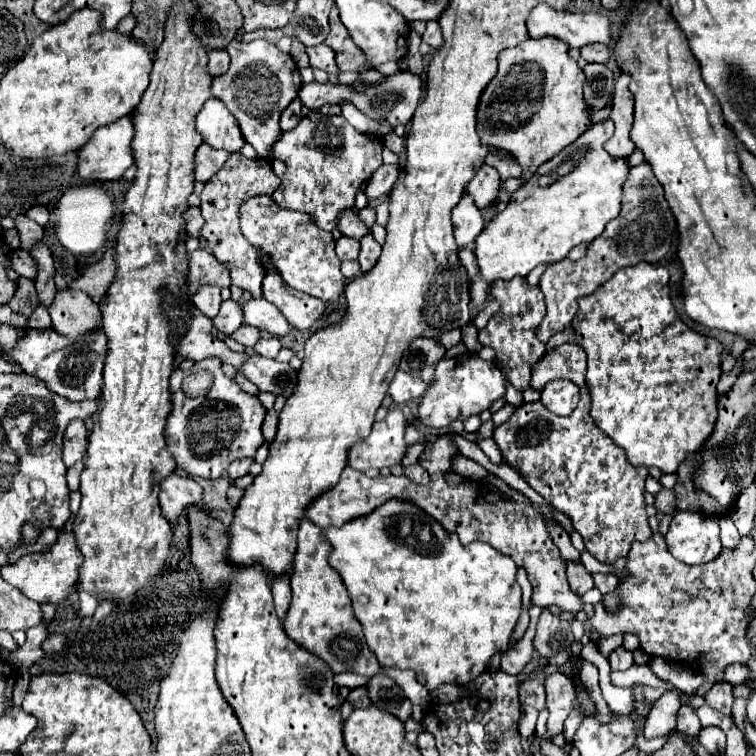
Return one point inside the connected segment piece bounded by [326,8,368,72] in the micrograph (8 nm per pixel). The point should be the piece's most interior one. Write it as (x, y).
(348, 56)

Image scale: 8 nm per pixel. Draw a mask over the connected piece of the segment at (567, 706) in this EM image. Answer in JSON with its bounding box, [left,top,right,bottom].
[546,672,576,736]

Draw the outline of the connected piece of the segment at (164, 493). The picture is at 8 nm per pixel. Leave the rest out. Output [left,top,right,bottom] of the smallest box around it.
[160,472,202,524]

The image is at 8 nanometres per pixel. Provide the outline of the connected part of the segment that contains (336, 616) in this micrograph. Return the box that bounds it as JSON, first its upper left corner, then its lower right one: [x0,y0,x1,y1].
[282,520,430,706]

